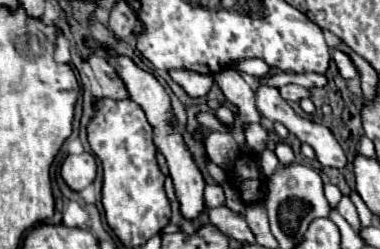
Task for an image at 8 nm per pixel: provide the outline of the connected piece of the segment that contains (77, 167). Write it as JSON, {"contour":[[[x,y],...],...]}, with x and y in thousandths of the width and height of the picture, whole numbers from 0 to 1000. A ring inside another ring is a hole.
{"contour":[[[232,610],[205,618],[205,627],[179,627],[163,651],[158,707],[189,771],[216,771],[226,747],[247,731],[247,707],[253,707],[247,627]]]}

